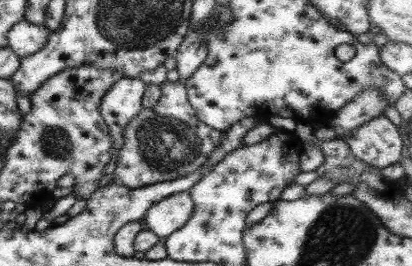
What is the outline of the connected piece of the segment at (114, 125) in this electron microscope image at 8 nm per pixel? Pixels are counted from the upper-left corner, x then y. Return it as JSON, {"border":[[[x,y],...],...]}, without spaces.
{"border":[[[121,77],[101,99],[99,110],[116,151],[119,151],[123,143],[124,128],[143,108],[141,99],[146,86],[137,77]]]}

